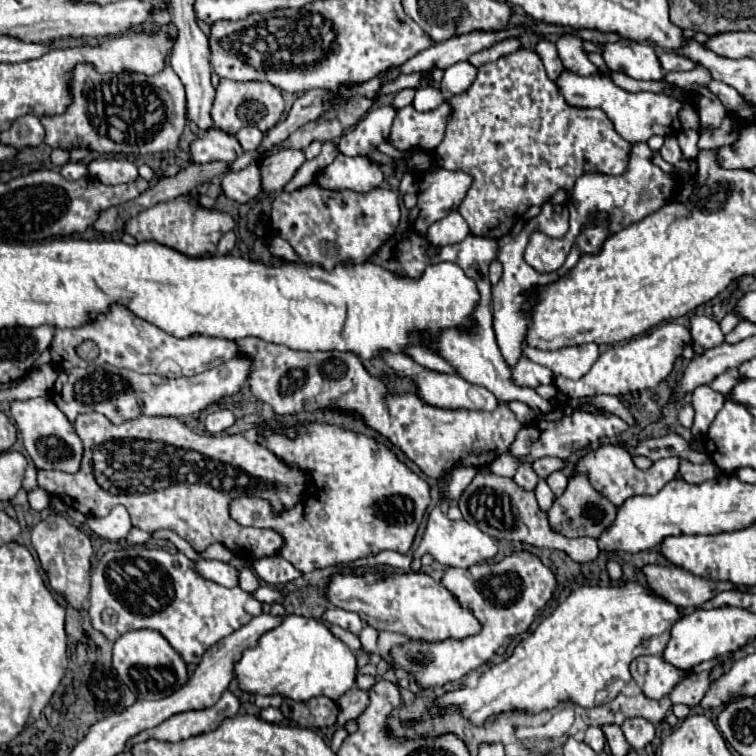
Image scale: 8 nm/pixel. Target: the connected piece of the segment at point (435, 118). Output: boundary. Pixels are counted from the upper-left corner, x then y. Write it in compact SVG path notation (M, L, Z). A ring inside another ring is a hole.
M447 102L429 112L417 112L411 104L397 108L397 116L387 142L399 150L435 150L443 140L447 114L451 114L451 106L447 106Z

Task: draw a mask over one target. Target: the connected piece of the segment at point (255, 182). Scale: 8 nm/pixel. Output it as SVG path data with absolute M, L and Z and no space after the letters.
M251 164L239 172L229 170L221 178L223 196L227 196L239 204L251 202L259 194L259 188L261 188L261 176L259 176L257 164Z

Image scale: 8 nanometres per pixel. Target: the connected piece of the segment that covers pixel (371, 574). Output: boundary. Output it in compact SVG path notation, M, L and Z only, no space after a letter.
M363 570L333 574L325 586L325 598L341 610L357 612L363 622L375 630L399 632L409 638L433 642L445 638L465 638L481 630L477 618L469 610L463 610L447 588L421 572L401 574L397 570Z

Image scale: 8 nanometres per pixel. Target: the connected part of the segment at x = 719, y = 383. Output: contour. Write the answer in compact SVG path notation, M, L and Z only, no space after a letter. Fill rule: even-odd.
M733 368L733 370L727 370L727 372L723 372L721 376L717 376L717 378L711 382L711 388L713 388L715 392L727 396L737 382L739 382L739 372Z

